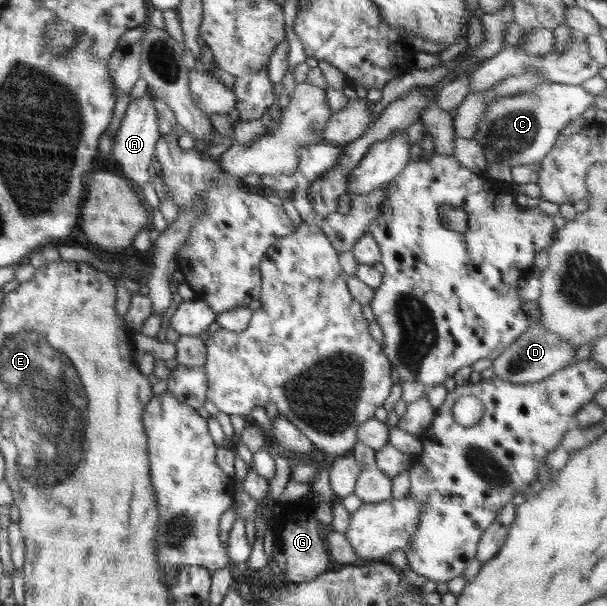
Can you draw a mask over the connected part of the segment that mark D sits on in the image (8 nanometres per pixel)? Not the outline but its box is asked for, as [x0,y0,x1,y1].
[492,317,575,384]

